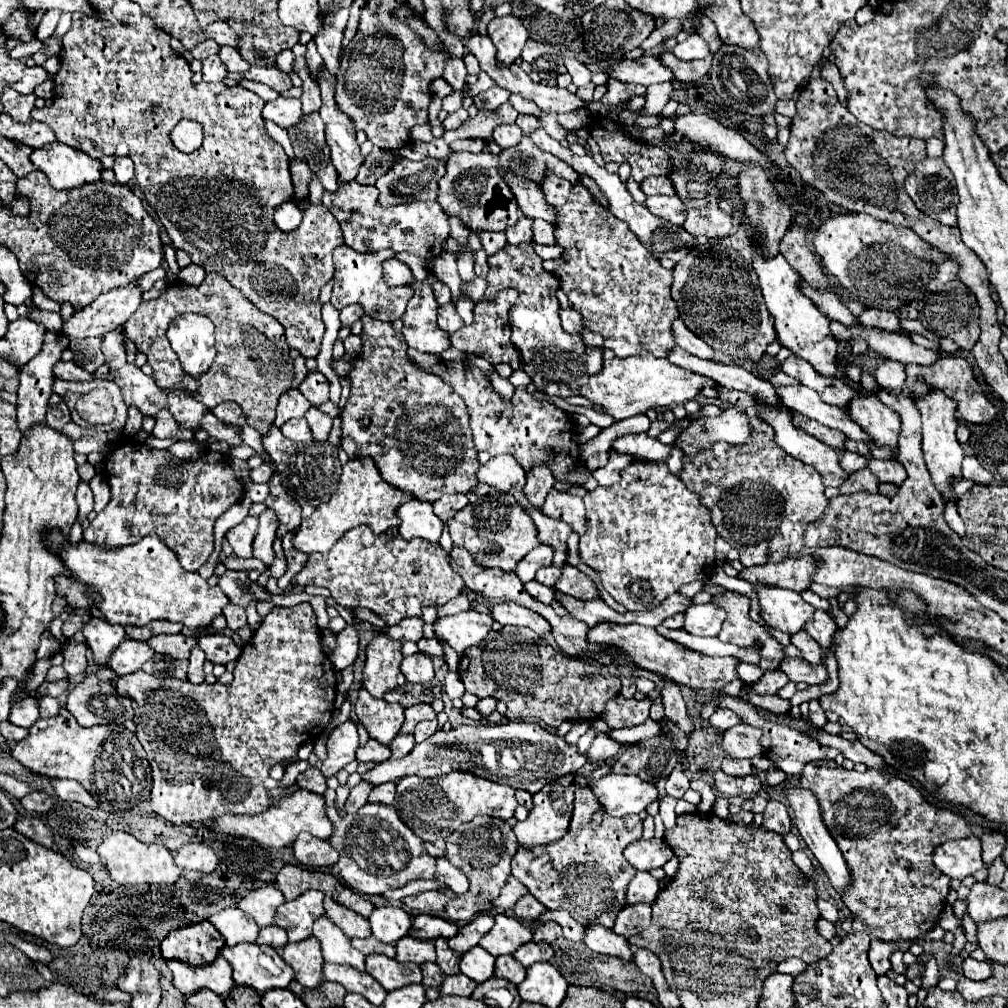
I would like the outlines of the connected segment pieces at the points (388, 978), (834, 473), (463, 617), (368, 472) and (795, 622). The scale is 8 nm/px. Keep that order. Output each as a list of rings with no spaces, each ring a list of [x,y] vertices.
[[[368,954],[366,956],[366,972],[376,978],[388,992],[408,986],[408,984],[420,984],[422,972],[418,964],[402,964],[394,958],[382,956],[382,954]]]
[[[764,404],[764,408],[758,408],[758,414],[774,428],[774,432],[776,432],[776,442],[778,442],[790,456],[794,456],[796,460],[802,460],[804,464],[814,466],[814,468],[820,472],[824,486],[840,488],[840,486],[848,480],[848,474],[842,470],[840,460],[838,460],[838,456],[836,456],[836,450],[830,448],[830,446],[826,446],[826,444],[822,444],[822,442],[816,440],[814,436],[810,436],[810,434],[794,428],[794,424],[792,424],[792,414],[790,414],[782,404],[778,404],[778,406]]]
[[[466,610],[454,616],[440,618],[434,624],[434,630],[436,638],[444,638],[458,654],[462,654],[466,648],[480,644],[492,630],[492,624],[494,618],[490,612]]]
[[[370,456],[348,460],[342,468],[338,492],[326,504],[320,504],[310,518],[302,520],[292,544],[294,544],[294,548],[298,548],[306,554],[312,554],[312,552],[324,554],[336,544],[336,540],[344,532],[348,532],[350,528],[356,528],[360,524],[368,524],[378,534],[388,532],[390,528],[400,524],[396,510],[410,500],[414,500],[414,496],[410,492],[402,492],[382,478],[380,470],[376,468],[376,464]]]
[[[754,584],[760,602],[760,616],[768,626],[782,630],[786,634],[794,634],[808,620],[812,620],[814,606],[802,600],[800,592],[790,592],[786,588],[770,586],[770,584]]]

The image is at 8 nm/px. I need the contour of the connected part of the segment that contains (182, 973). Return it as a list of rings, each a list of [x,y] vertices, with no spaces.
[[[218,956],[214,962],[206,966],[192,966],[182,960],[168,960],[168,968],[174,976],[174,986],[184,994],[190,996],[200,988],[208,988],[220,996],[228,996],[234,988],[232,968]]]

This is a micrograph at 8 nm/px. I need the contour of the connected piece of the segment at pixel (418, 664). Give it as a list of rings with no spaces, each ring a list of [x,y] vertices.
[[[416,652],[412,656],[406,656],[402,660],[402,674],[406,676],[408,682],[430,682],[434,678],[434,664],[432,658]]]

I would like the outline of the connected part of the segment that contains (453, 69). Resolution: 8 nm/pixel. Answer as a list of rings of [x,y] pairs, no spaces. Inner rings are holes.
[[[450,58],[450,64],[446,64],[442,76],[456,92],[462,92],[466,86],[466,76],[468,76],[466,64],[460,58]]]

